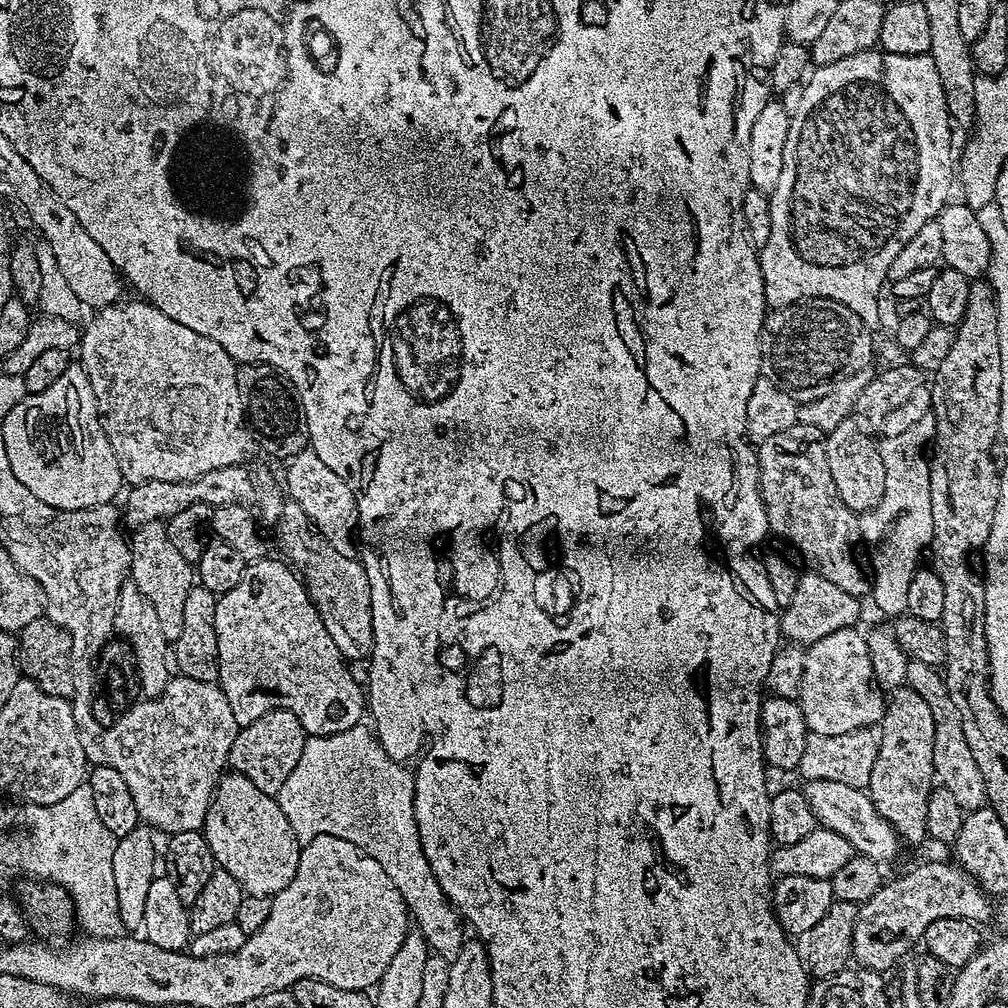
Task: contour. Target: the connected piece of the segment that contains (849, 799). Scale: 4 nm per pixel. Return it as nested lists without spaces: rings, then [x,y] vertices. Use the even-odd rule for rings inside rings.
[[[809,780],[802,788],[804,796],[810,802],[810,810],[814,810],[816,823],[826,830],[834,830],[834,834],[842,834],[846,842],[859,855],[870,858],[875,864],[887,865],[887,860],[892,860],[902,849],[902,841],[896,832],[874,810],[874,804],[870,802],[867,791],[863,788],[846,786],[846,782],[822,782],[821,780]]]

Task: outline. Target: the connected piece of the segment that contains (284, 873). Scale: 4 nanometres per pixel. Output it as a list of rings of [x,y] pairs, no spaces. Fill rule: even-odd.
[[[229,771],[221,775],[212,792],[202,829],[213,861],[227,870],[249,896],[277,896],[298,868],[301,843],[275,796],[266,794],[250,778]]]

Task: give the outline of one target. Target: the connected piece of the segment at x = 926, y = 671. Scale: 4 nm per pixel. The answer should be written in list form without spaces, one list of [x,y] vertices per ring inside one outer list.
[[[909,659],[904,684],[914,690],[914,694],[919,694],[925,700],[926,706],[930,706],[930,714],[934,718],[934,776],[939,787],[950,790],[950,794],[965,813],[985,807],[988,802],[986,786],[982,782],[978,766],[974,763],[974,754],[970,754],[970,745],[966,742],[966,733],[962,730],[958,709],[954,707],[954,702],[950,702],[943,675],[931,664]]]

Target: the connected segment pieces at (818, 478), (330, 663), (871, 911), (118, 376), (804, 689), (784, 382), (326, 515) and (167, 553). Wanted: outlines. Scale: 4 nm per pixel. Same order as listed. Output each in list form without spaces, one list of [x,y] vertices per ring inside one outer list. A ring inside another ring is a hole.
[[[797,422],[782,434],[759,441],[756,461],[766,522],[769,533],[781,536],[811,571],[830,578],[846,594],[864,598],[871,593],[872,578],[862,559],[860,516],[838,498],[834,478],[830,478],[830,462],[826,462],[825,435],[814,426]]]
[[[265,558],[263,560],[251,561],[245,567],[242,579],[238,581],[238,586],[234,586],[234,590],[223,593],[217,599],[216,613],[214,614],[214,630],[216,631],[216,642],[218,644],[218,652],[216,661],[218,662],[218,681],[221,690],[226,694],[226,702],[230,702],[230,711],[234,714],[234,722],[237,726],[243,726],[254,722],[254,718],[262,718],[262,714],[266,714],[275,708],[285,708],[290,710],[290,714],[294,714],[294,718],[298,718],[298,722],[302,722],[305,733],[308,736],[329,736],[330,734],[338,734],[342,730],[350,730],[354,725],[361,723],[366,716],[366,692],[358,681],[352,677],[349,661],[338,650],[338,646],[334,646],[334,638],[330,638],[330,634],[326,630],[326,626],[322,622],[322,618],[316,612],[316,605],[312,603],[312,597],[301,577],[283,559],[272,560],[273,558]]]
[[[928,860],[889,884],[881,883],[879,890],[857,907],[852,960],[861,968],[892,968],[911,950],[912,944],[921,943],[930,922],[938,922],[938,918],[962,918],[980,926],[983,920],[991,921],[993,916],[993,897],[982,891],[980,883],[966,869],[955,862]]]
[[[143,298],[136,300],[125,299],[106,306],[105,308],[93,311],[87,317],[80,333],[80,343],[78,345],[78,363],[86,370],[86,378],[90,378],[90,386],[94,390],[96,405],[100,411],[100,419],[104,422],[106,436],[110,446],[114,446],[114,454],[118,458],[118,470],[121,477],[129,485],[141,484],[144,480],[161,480],[162,482],[182,482],[183,480],[197,480],[202,478],[202,474],[210,474],[210,470],[221,468],[222,466],[243,465],[244,459],[254,448],[254,433],[246,423],[246,413],[244,410],[244,393],[242,385],[236,377],[237,363],[214,342],[214,338],[206,338],[206,334],[198,334],[195,330],[190,330],[182,326],[182,322],[174,322],[174,318],[162,314]]]
[[[855,627],[843,628],[834,634],[826,634],[826,638],[818,638],[818,642],[807,645],[798,703],[805,718],[807,731],[811,734],[846,734],[855,728],[872,728],[879,725],[884,716],[886,696],[881,689],[874,686],[868,642],[856,631]]]
[[[814,296],[769,311],[760,335],[760,374],[800,404],[822,398],[842,378],[869,367],[873,333],[842,302]]]
[[[311,450],[292,457],[285,468],[288,469],[282,475],[282,484],[287,495],[298,502],[302,510],[306,510],[306,518],[314,522],[316,529],[323,534],[326,542],[330,542],[330,546],[334,546],[334,550],[338,550],[338,554],[356,556],[360,515],[350,486],[346,486],[346,482],[342,482],[342,478],[338,478],[338,474],[334,474],[334,470],[330,470],[330,466],[326,466],[326,462],[322,462],[322,458]]]
[[[165,521],[146,522],[146,526],[135,529],[130,536],[132,566],[130,580],[146,598],[150,610],[162,625],[162,634],[170,642],[176,641],[182,630],[182,606],[186,606],[186,594],[194,587],[194,568],[182,558],[182,553],[170,542]]]

